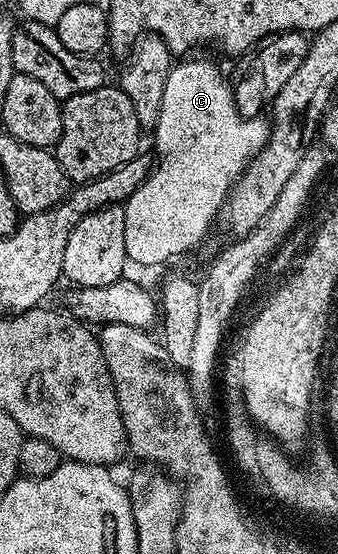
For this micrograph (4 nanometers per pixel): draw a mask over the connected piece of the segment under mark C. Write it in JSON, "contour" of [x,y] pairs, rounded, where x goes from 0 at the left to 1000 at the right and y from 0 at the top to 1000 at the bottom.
{"contour":[[[568,101],[562,106],[541,106],[533,114],[509,116],[500,128],[500,143],[488,143],[488,171],[476,177],[476,200],[464,208],[464,222],[453,235],[459,245],[459,276],[464,289],[456,292],[447,312],[429,323],[429,330],[417,330],[417,338],[405,338],[405,345],[393,345],[388,357],[364,370],[370,381],[370,453],[376,455],[379,473],[411,478],[470,478],[479,471],[494,471],[503,464],[530,464],[538,457],[553,457],[562,449],[577,449],[612,428],[612,419],[624,413],[624,404],[639,404],[648,390],[648,375],[660,372],[663,359],[683,347],[689,329],[704,323],[731,303],[746,283],[775,269],[790,256],[790,247],[802,242],[802,227],[775,209],[716,211],[707,206],[707,191],[698,184],[686,155],[672,153],[672,146],[660,141],[660,132],[624,110],[609,110],[601,103]]]}

